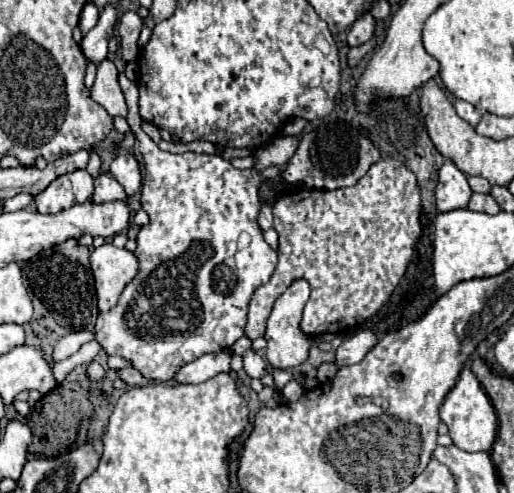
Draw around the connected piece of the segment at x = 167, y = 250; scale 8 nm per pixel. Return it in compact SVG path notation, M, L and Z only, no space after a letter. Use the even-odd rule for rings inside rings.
M120 74L120 86L122 92L126 96L126 104L128 104L128 124L130 128L136 132L136 138L140 140L140 152L144 156L146 162L146 170L144 170L144 184L142 184L142 208L148 212L150 216L150 224L142 226L138 232L138 248L136 248L136 256L140 262L140 270L134 276L134 280L124 288L118 304L108 310L108 312L100 312L98 320L96 320L96 328L94 328L94 340L102 346L102 350L108 356L122 356L124 360L128 360L144 378L148 378L150 382L172 382L178 368L182 368L184 364L200 358L206 352L218 352L218 350L228 350L238 338L244 336L244 326L246 326L246 312L248 312L248 302L254 294L254 290L268 282L268 278L274 272L276 266L276 252L264 242L262 238L262 230L256 222L258 212L260 212L260 198L258 198L258 188L260 188L260 176L256 170L238 170L234 168L228 160L216 156L216 154L194 154L194 152L186 152L186 154L172 154L172 152L162 152L148 134L144 134L142 130L142 118L138 114L138 86L126 78L126 74ZM214 276L224 276L224 292L218 292L214 286Z

